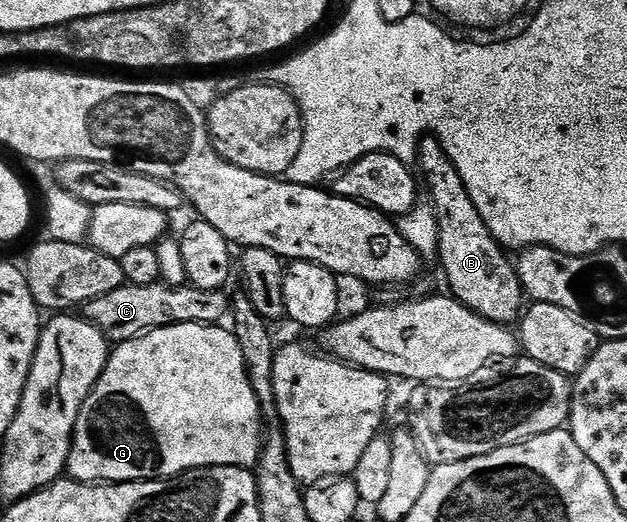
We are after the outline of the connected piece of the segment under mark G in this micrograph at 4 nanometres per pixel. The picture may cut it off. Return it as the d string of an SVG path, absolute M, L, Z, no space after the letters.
M180 323L170 327L160 327L137 339L116 344L110 350L109 360L99 381L93 386L87 401L83 401L81 406L81 412L73 430L73 444L67 468L68 478L74 479L77 483L108 485L110 483L143 483L175 479L179 475L184 475L186 471L200 471L203 467L256 468L263 446L261 406L255 397L255 389L251 389L251 381L243 361L243 349L239 349L239 341L233 335L232 330L225 328L224 331L223 328L224 326L208 323Z

